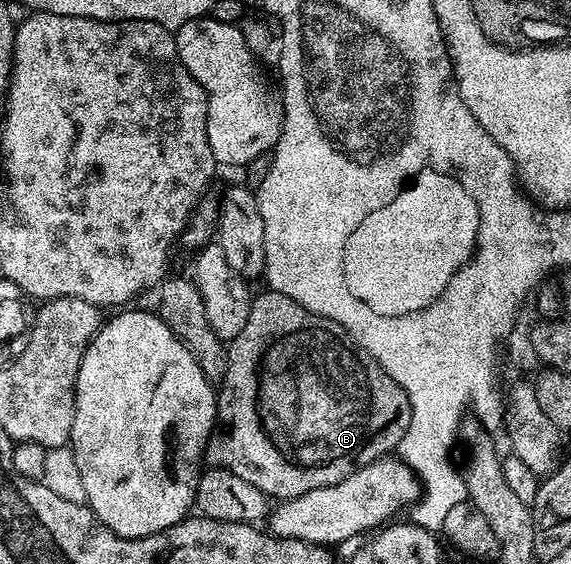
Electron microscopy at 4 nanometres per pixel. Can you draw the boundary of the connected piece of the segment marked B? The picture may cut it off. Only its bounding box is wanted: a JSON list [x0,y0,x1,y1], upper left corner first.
[205,288,411,500]

